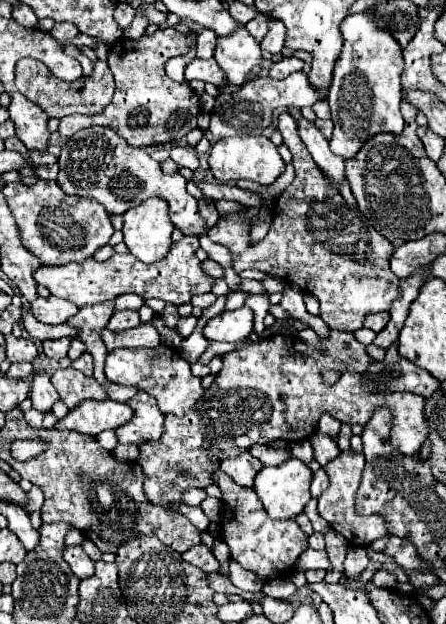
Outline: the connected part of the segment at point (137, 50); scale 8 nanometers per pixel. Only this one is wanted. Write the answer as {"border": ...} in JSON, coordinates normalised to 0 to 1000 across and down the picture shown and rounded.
{"border":[[[392,45],[352,48],[343,58],[321,54],[316,64],[298,67],[285,61],[267,61],[249,74],[244,109],[258,122],[258,154],[253,163],[213,186],[146,186],[132,196],[128,212],[146,221],[159,221],[177,205],[195,202],[244,202],[271,221],[280,221],[294,234],[343,234],[370,228],[397,228],[415,221],[419,212],[442,205],[446,183],[446,157],[433,157],[433,144],[419,131],[388,131],[370,119],[370,99],[388,90],[406,90],[424,80],[424,71],[406,51]]]}

